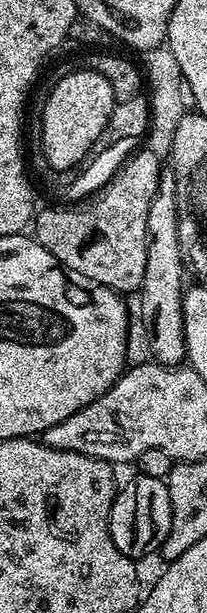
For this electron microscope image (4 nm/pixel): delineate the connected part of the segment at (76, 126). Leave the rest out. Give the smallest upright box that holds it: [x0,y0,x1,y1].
[39,69,115,170]

